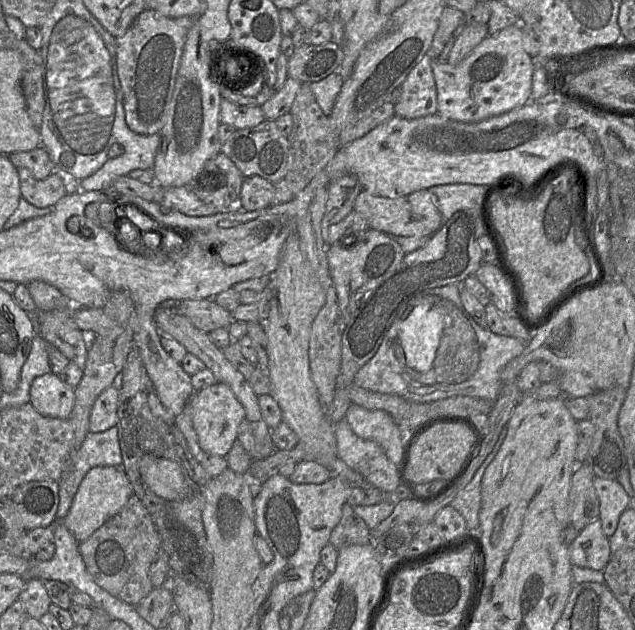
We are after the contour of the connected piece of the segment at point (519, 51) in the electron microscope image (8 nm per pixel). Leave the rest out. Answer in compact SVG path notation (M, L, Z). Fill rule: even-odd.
M520 24L507 27L496 35L488 35L457 65L434 58L431 65L437 87L437 114L448 119L476 123L530 101L535 66L534 59L524 49Z

